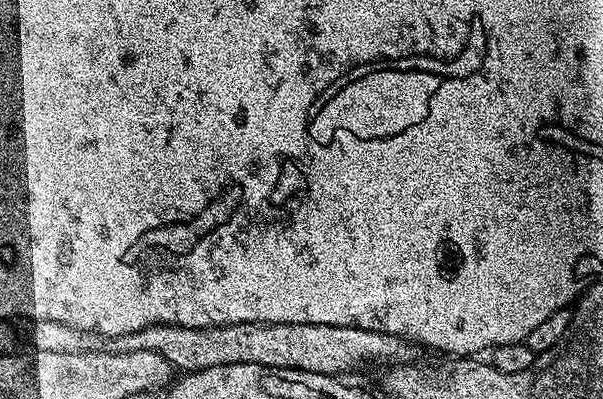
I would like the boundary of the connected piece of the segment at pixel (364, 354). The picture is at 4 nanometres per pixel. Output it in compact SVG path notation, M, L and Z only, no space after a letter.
M154 324L133 334L112 336L106 341L109 352L153 350L170 361L180 373L200 372L213 366L256 364L288 368L313 374L342 377L342 372L378 354L389 344L388 337L369 330L328 324L222 324L212 328L186 328L176 324Z

